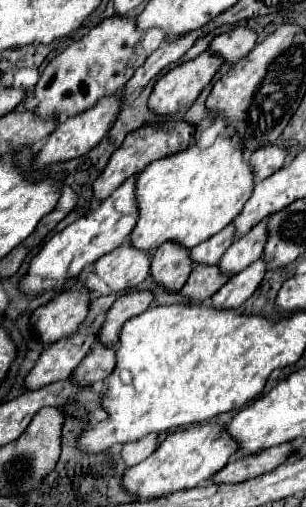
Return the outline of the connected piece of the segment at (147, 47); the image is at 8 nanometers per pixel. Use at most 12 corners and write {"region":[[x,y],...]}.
{"region":[[105,17],[35,85],[41,117],[113,95],[165,41]]}

